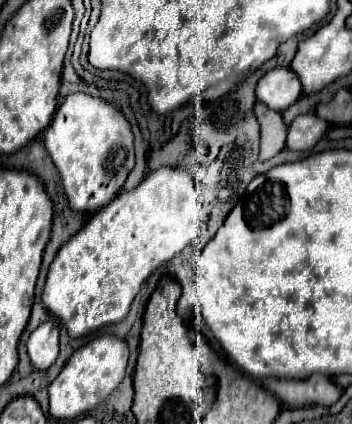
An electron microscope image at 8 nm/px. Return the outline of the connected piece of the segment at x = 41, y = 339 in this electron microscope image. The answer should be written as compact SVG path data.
M50 316L28 338L28 356L36 370L48 370L58 358L58 320Z

